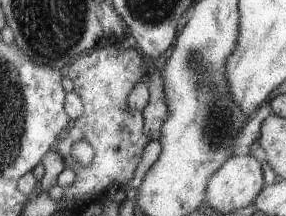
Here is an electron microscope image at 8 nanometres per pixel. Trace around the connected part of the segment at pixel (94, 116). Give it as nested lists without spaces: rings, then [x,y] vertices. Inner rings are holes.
[[[104,37],[95,47],[97,49],[82,54],[65,71],[66,77],[73,82],[73,92],[83,104],[81,115],[74,120],[73,127],[58,139],[55,147],[64,166],[71,167],[74,172],[73,184],[64,189],[65,197],[89,196],[89,193],[103,195],[110,188],[129,183],[149,141],[143,133],[143,115],[138,111],[129,111],[127,101],[129,89],[133,90],[143,73],[143,61],[139,53],[135,48],[119,49],[119,42]],[[75,141],[87,141],[93,149],[93,159],[85,167],[71,158],[71,143]]]

